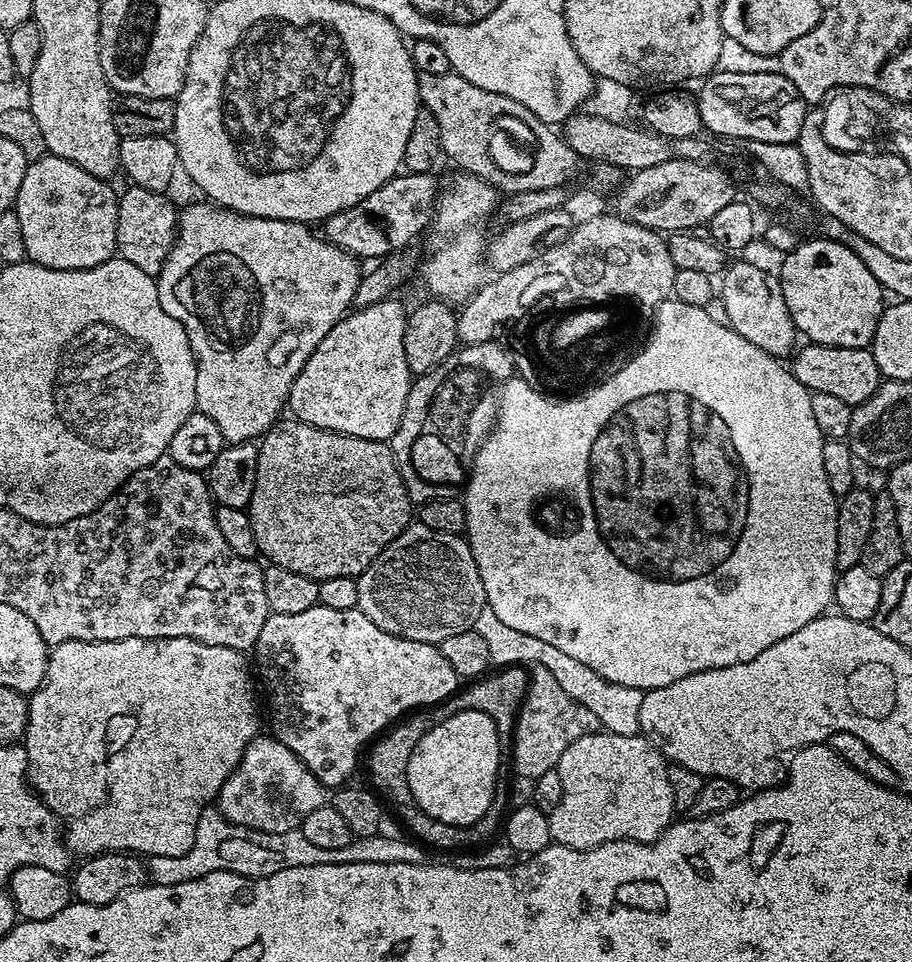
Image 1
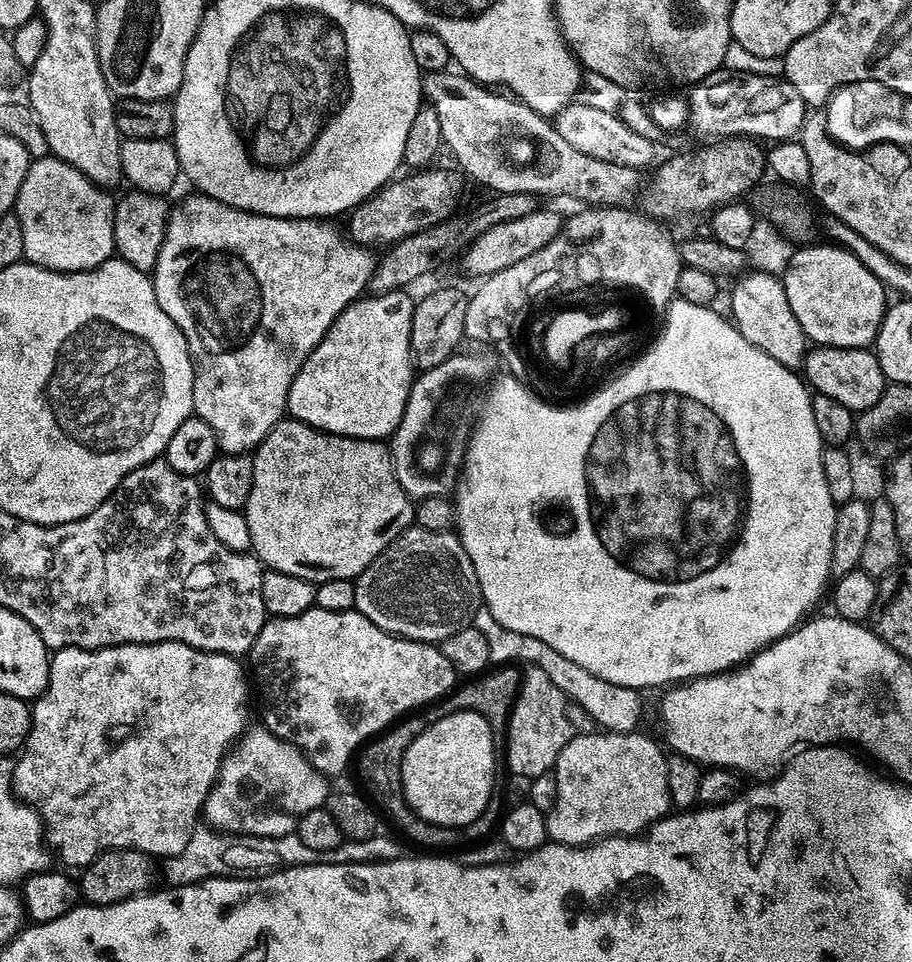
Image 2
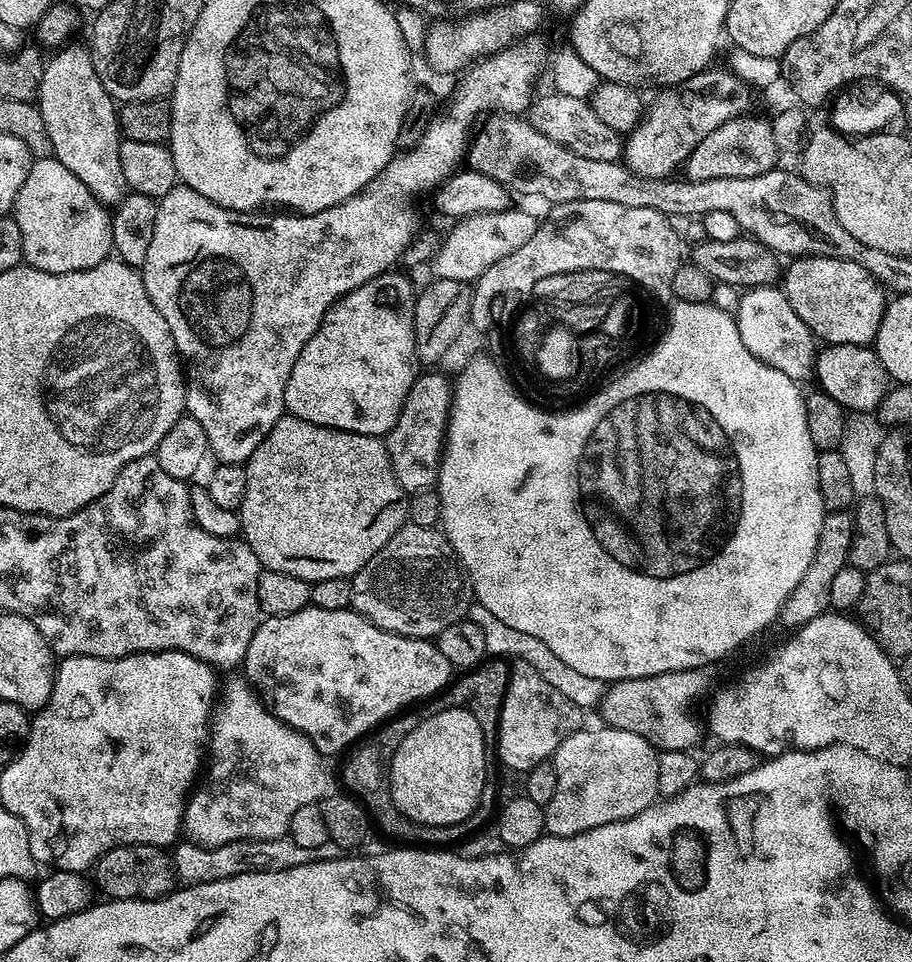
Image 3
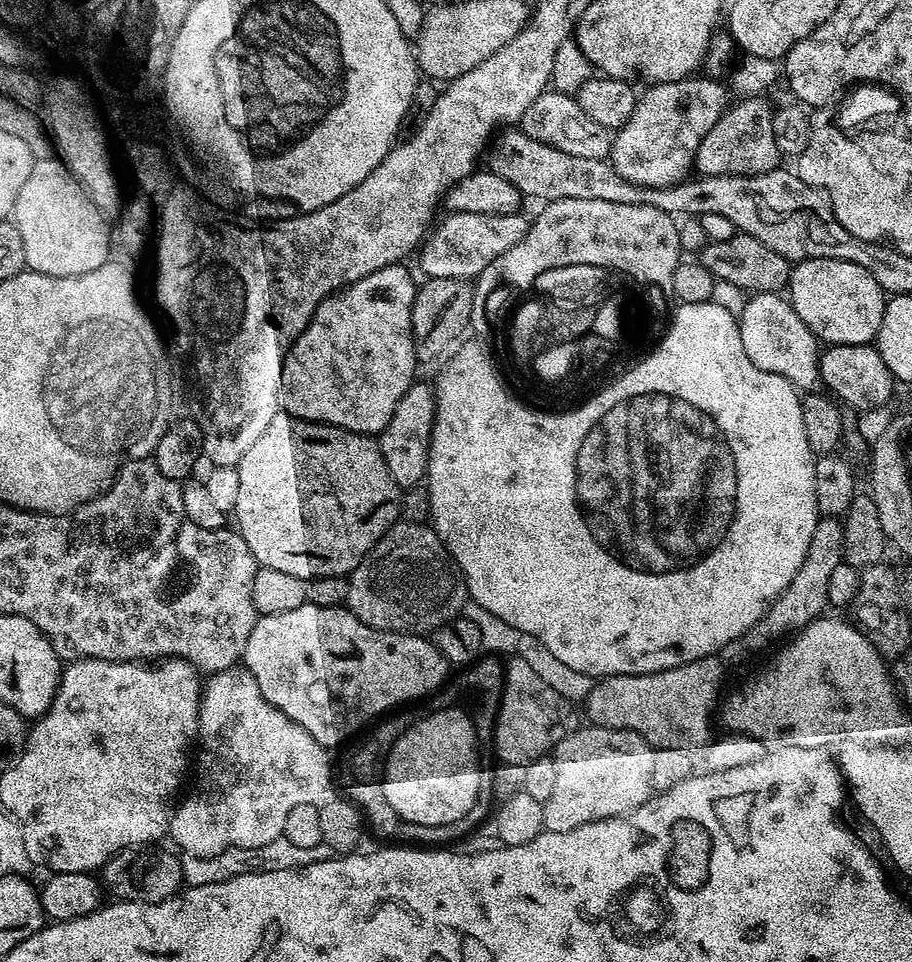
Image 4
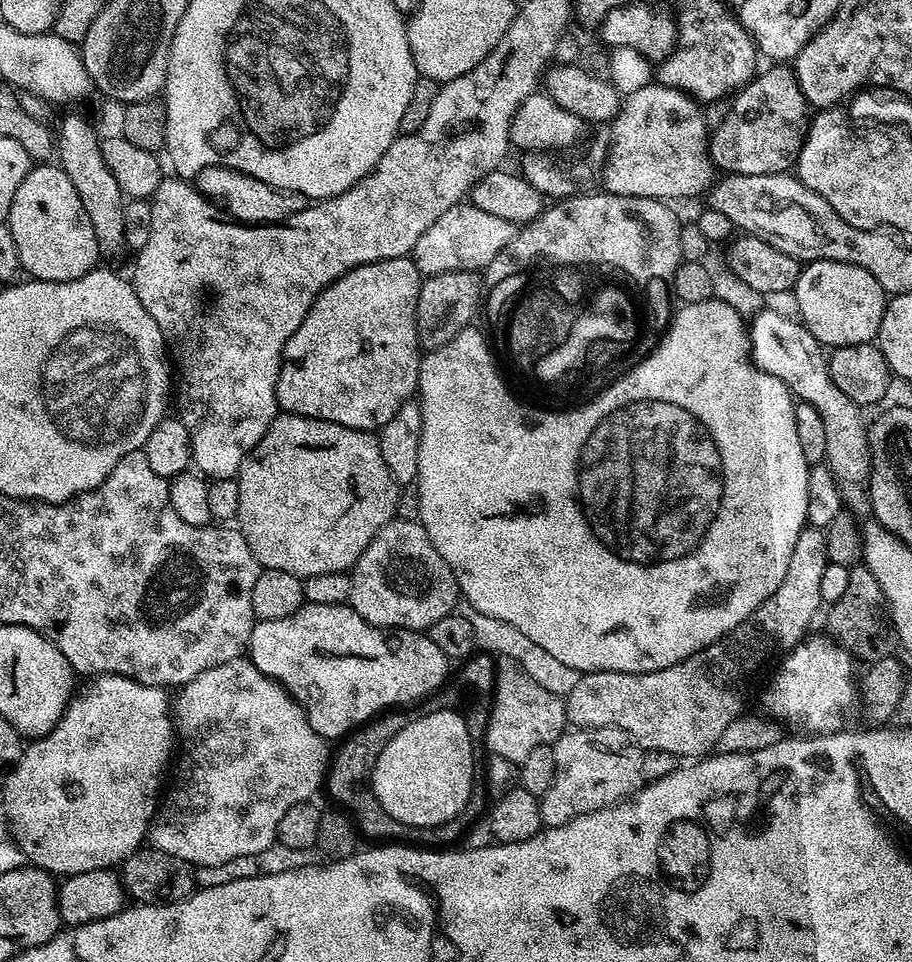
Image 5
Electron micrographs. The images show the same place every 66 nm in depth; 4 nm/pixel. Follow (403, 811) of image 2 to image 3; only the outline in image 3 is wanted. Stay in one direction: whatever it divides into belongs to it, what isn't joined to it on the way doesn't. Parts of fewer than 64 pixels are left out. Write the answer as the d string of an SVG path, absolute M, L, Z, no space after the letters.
M408 714L397 715L395 718L389 719L387 722L379 725L375 731L363 737L362 742L357 743L343 757L343 759L345 758L344 784L348 787L345 789L368 809L375 827L377 824L386 835L393 836L396 842L407 842L412 846L456 846L459 840L465 839L464 841L467 841L469 838L475 836L477 832L481 831L487 825L484 823L488 819L488 823L493 819L494 813L498 808L498 800L496 804L496 792L492 789L492 786L485 786L482 790L482 798L475 810L470 814L470 818L466 818L457 824L447 824L446 826L416 824L406 814L402 814L402 810L398 810L398 806L392 797L390 773L394 754L398 750L398 746L402 746L402 738L406 738L406 734L411 730L414 723L413 717L410 718L404 715Z

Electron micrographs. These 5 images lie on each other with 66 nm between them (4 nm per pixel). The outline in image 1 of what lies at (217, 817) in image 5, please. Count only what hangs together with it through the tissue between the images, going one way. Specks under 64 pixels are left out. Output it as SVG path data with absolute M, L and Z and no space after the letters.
M260 734L249 742L235 770L226 778L218 797L218 811L232 824L253 828L259 832L283 834L299 829L300 823L304 821L306 814L310 814L310 810L318 810L326 803L324 795L324 785L318 782L318 778L314 778L312 771L301 762L298 754L294 754L294 750L290 750L290 746L286 746L271 734Z

